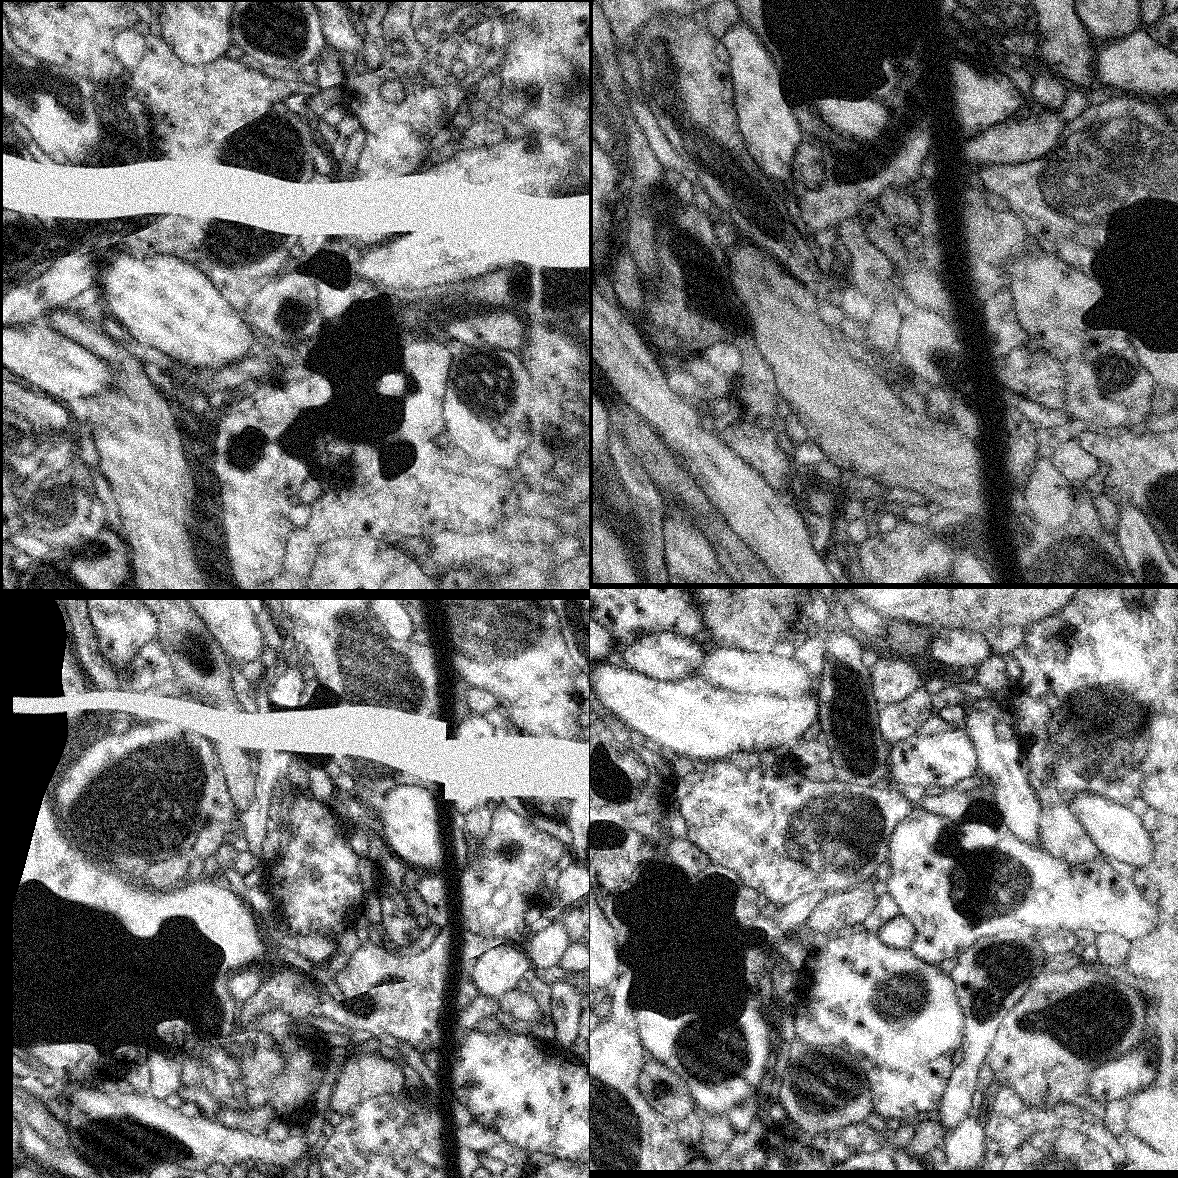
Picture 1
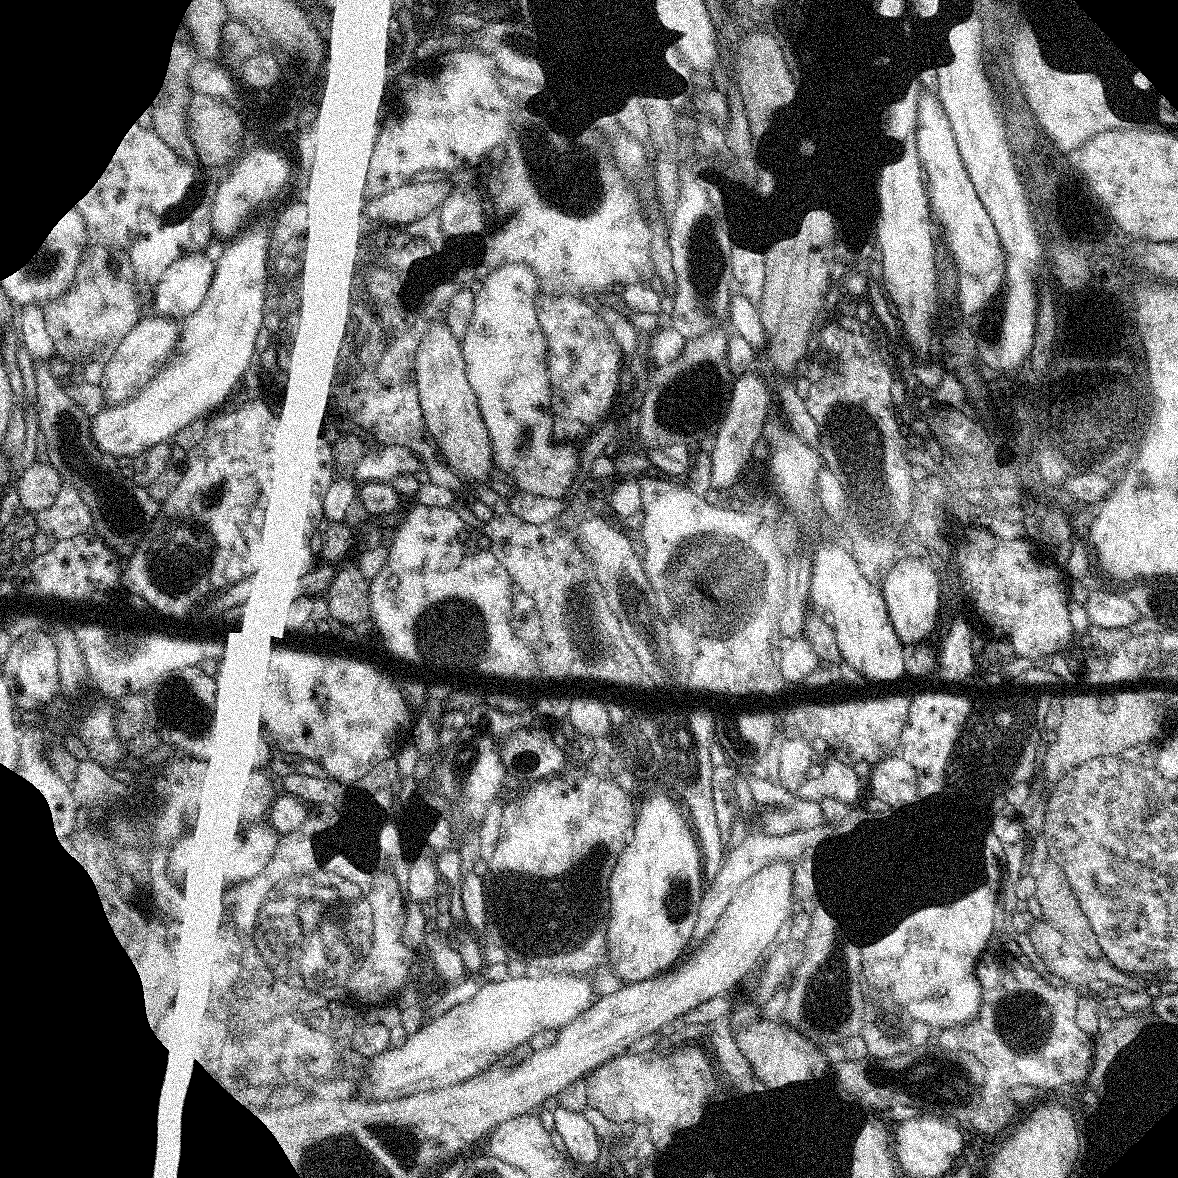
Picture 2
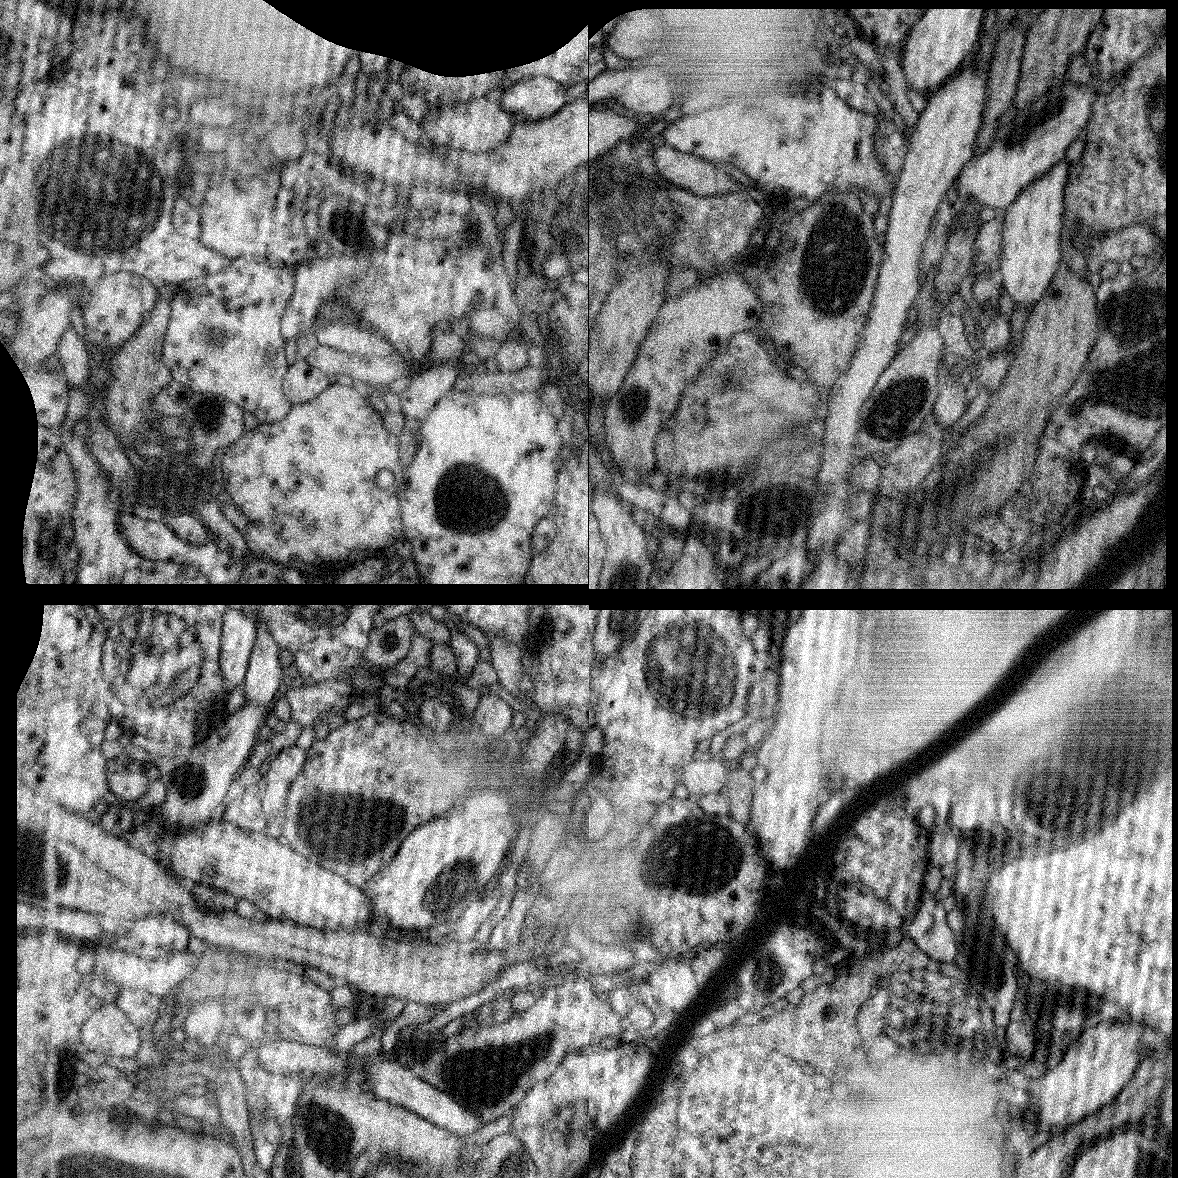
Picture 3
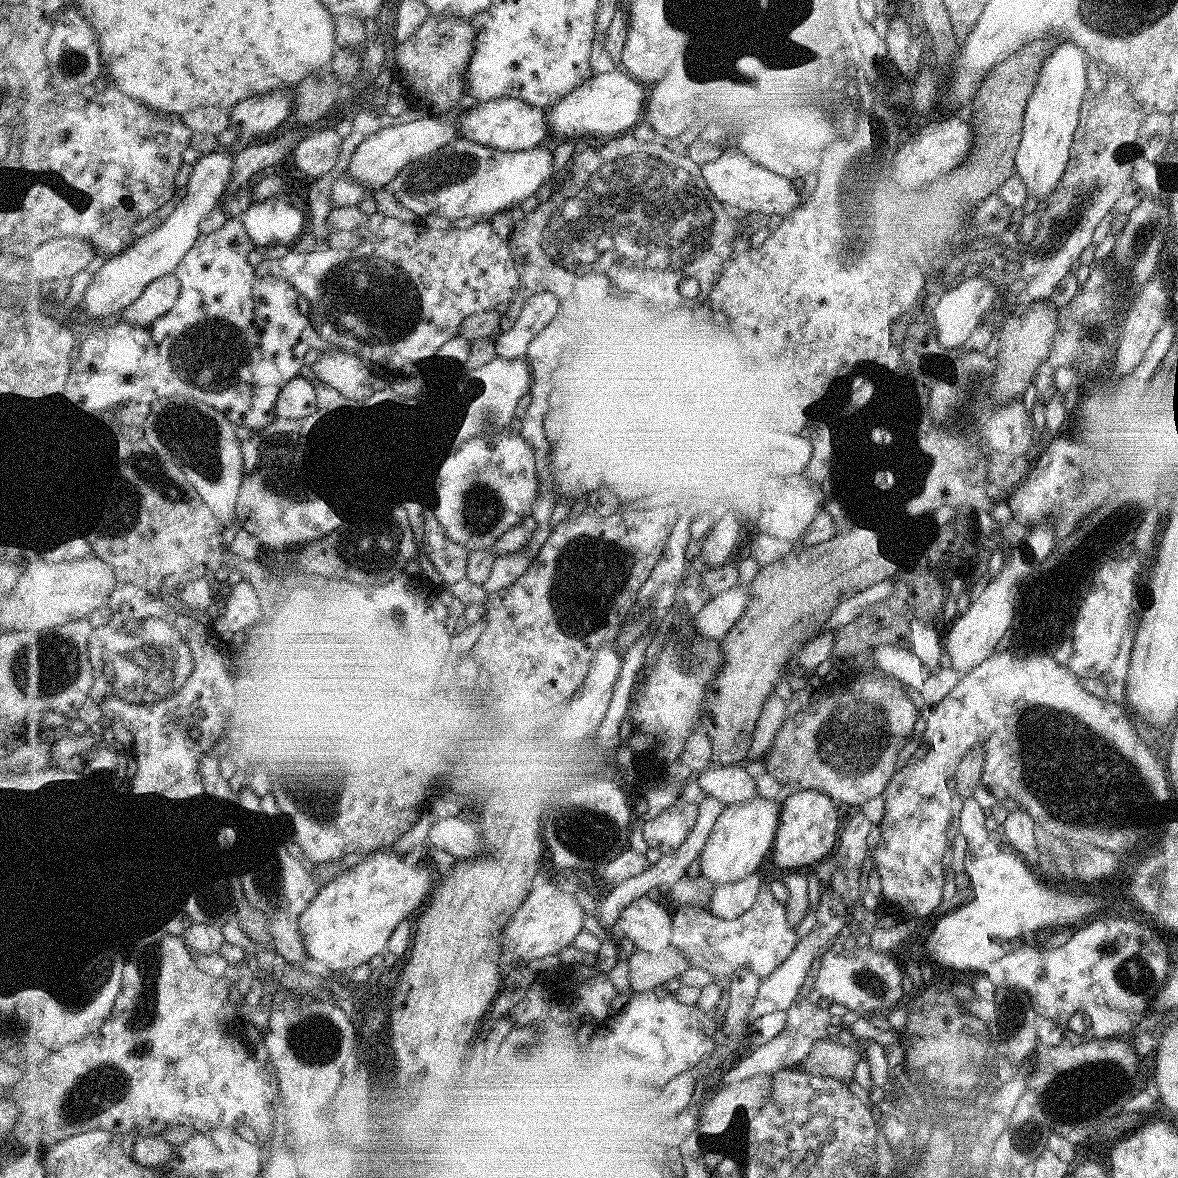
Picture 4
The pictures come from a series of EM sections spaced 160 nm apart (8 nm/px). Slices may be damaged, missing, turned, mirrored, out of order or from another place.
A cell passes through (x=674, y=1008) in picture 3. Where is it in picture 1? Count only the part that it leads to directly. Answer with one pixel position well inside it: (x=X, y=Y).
(x=498, y=968)

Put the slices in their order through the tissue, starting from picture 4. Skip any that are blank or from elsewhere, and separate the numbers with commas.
4, 1, 2, 3

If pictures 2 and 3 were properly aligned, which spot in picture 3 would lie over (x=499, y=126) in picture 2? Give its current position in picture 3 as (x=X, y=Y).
(x=824, y=182)

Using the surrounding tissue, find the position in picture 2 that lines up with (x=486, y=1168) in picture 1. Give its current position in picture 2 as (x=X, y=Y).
(x=1027, y=922)

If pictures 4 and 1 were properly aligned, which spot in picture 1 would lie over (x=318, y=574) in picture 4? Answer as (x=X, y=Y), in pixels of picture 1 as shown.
(x=877, y=1105)

